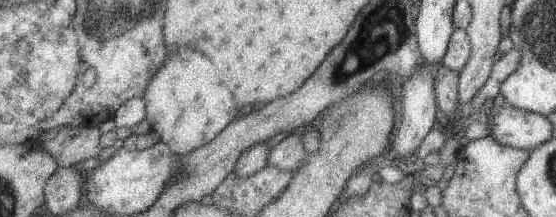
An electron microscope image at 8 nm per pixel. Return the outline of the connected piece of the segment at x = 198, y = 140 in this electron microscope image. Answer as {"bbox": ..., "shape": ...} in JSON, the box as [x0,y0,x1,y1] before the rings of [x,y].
{"bbox":[145,44,237,156],"shape":[[[183,44],[183,58],[181,48],[167,56],[165,66],[151,79],[145,100],[146,118],[152,129],[159,133],[161,142],[167,143],[180,156],[210,143],[237,115],[233,96],[221,86],[213,62],[187,44]]]}

